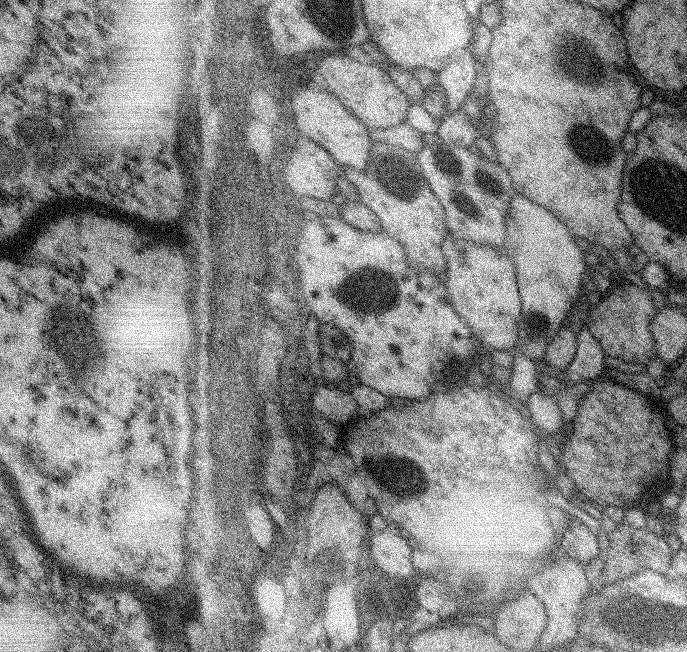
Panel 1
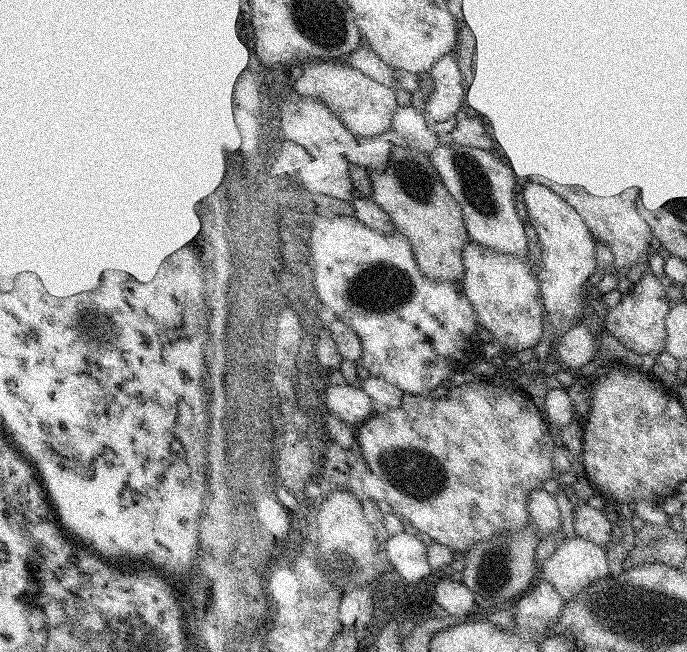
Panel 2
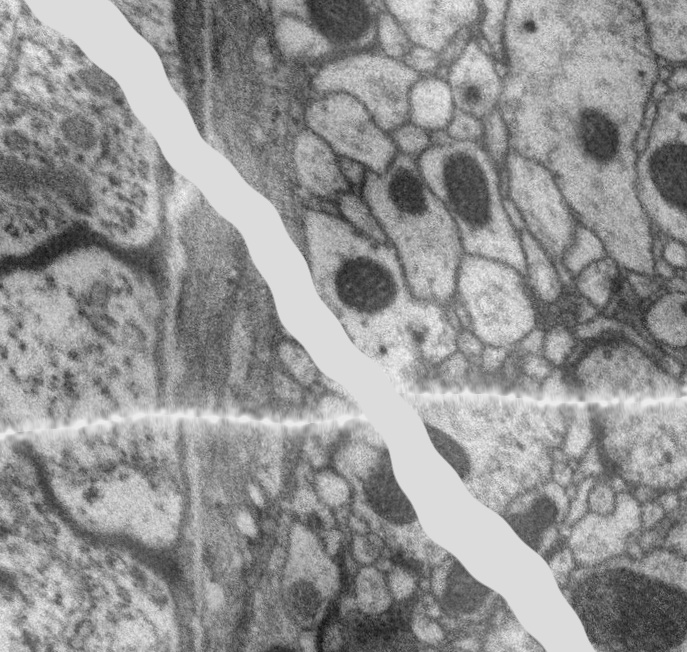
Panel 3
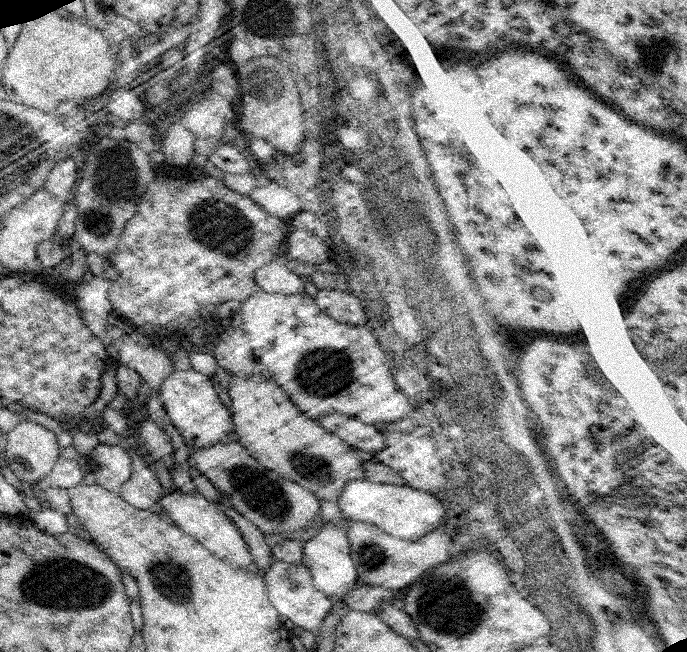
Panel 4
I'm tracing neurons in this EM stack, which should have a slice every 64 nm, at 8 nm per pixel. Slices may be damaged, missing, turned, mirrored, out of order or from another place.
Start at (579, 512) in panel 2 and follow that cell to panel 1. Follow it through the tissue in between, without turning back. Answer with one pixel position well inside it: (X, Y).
(582, 543)

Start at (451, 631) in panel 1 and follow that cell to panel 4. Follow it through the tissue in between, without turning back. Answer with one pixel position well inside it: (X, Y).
(54, 59)

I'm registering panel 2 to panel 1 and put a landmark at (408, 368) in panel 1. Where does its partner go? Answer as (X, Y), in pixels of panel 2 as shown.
(423, 365)

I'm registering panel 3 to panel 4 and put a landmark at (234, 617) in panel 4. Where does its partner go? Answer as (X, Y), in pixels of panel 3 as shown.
(549, 83)

